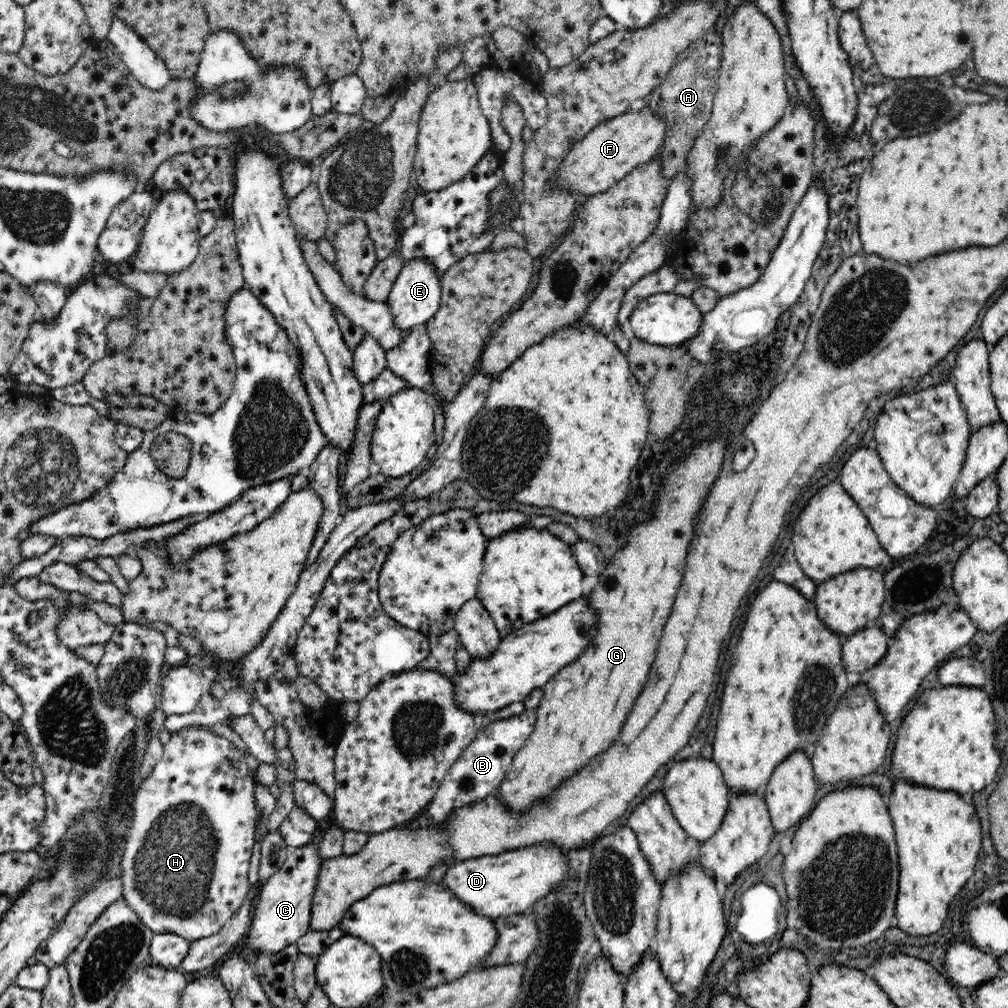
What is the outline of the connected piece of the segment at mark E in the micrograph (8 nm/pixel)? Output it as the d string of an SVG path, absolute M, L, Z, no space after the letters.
M423 256L404 260L404 266L392 284L387 303L392 311L391 315L394 316L394 324L405 334L408 334L413 327L424 325L426 320L438 312L442 298L440 279L435 264L431 260Z

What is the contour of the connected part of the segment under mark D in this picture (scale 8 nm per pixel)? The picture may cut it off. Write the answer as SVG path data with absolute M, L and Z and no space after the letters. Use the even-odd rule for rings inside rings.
M538 844L528 848L516 848L510 852L502 852L498 856L480 856L472 860L458 862L450 866L442 880L464 904L472 906L476 914L498 918L522 914L532 908L538 900L548 896L564 878L568 876L564 850L554 844ZM562 860L562 862L560 862Z

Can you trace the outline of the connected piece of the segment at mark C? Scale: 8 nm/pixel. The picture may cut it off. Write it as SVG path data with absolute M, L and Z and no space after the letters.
M308 843L298 848L288 850L288 858L284 860L280 870L271 876L259 892L258 900L255 902L251 928L248 931L248 946L252 954L258 952L280 952L286 946L295 945L296 941L311 930L312 901L317 887L317 878L320 874L320 865L323 859L319 855L319 845Z

